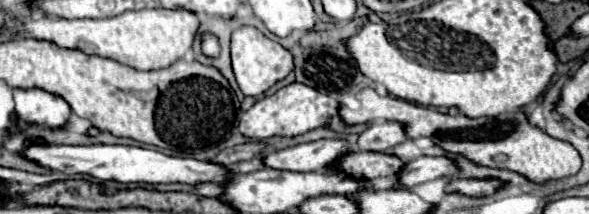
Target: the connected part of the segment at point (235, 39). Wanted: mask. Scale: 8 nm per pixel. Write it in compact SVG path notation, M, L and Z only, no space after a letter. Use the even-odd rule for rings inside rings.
M242 26L232 34L232 68L244 96L260 96L294 70L294 60L290 50L282 44L266 38L252 26Z

